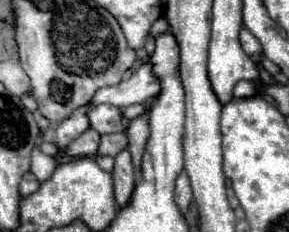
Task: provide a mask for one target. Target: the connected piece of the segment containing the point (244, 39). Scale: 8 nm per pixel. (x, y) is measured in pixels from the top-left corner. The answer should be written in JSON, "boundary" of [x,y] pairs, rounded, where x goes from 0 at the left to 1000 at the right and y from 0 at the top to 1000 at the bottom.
{"boundary":[[[851,116],[830,125],[830,194],[837,194],[837,211],[844,211],[865,246],[886,246],[886,237],[907,228],[907,203],[900,203],[893,168],[886,168]]]}

